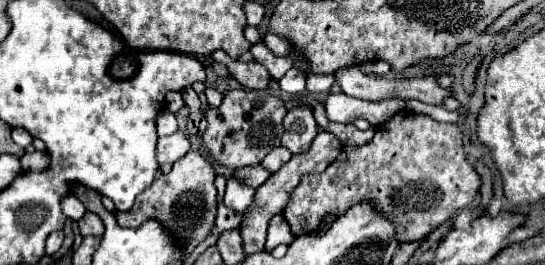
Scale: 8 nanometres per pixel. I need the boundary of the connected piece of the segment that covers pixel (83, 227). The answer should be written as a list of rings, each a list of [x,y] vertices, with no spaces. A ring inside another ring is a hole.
[[[87,212],[85,218],[79,222],[79,230],[81,230],[81,236],[89,236],[89,234],[95,234],[95,236],[97,236],[97,234],[103,234],[105,226],[103,226],[103,222],[99,220],[97,214]]]

